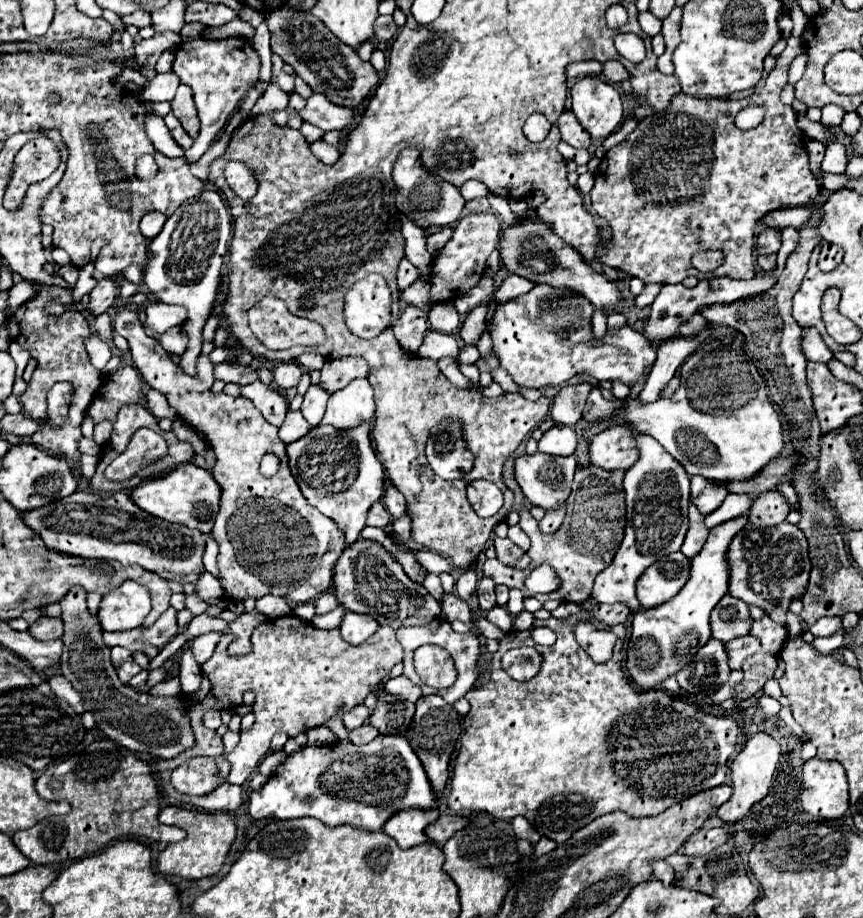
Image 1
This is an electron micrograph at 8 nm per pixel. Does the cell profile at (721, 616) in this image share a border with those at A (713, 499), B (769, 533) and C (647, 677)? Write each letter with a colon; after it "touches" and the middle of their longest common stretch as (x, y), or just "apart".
A: apart
B: touches (738, 598)
C: touches (710, 613)

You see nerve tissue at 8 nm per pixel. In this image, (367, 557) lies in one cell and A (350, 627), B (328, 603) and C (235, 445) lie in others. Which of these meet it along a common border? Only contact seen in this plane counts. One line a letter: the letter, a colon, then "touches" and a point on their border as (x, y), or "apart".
A: touches (365, 614)
B: touches (335, 597)
C: touches (334, 567)

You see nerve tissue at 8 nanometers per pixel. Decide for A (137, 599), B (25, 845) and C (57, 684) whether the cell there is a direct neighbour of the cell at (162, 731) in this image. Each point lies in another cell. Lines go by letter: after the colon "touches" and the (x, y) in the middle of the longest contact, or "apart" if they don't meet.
A: touches (99, 623)
B: touches (122, 745)
C: touches (75, 689)

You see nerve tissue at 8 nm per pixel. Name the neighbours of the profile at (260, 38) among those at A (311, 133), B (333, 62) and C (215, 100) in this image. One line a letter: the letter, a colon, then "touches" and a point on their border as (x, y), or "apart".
A: apart
B: touches (269, 35)
C: touches (258, 58)

